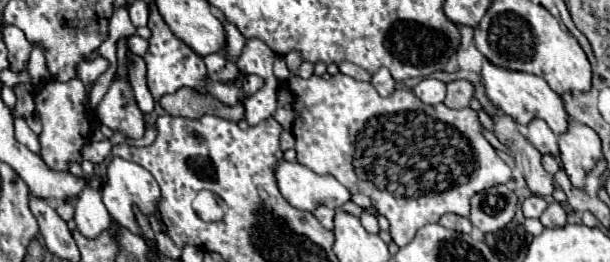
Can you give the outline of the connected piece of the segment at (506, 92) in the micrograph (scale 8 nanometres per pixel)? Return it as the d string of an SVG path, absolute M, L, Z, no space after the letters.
M487 60L483 62L481 78L485 82L485 92L487 92L489 100L493 104L497 104L515 122L527 126L533 118L541 118L549 124L549 128L557 136L565 134L565 130L569 128L569 114L565 110L561 96L555 94L543 78L533 76L533 74L525 74L525 72L511 72L511 70L505 70L505 68L497 68L497 66L489 64Z

